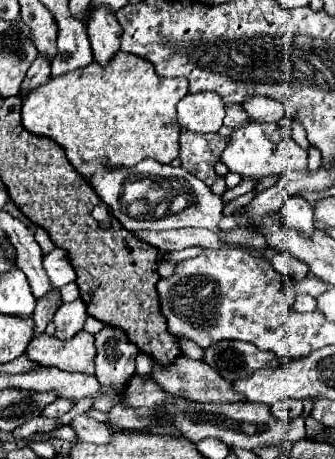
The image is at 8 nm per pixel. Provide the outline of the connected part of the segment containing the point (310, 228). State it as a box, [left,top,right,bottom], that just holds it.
[280,196,318,236]

